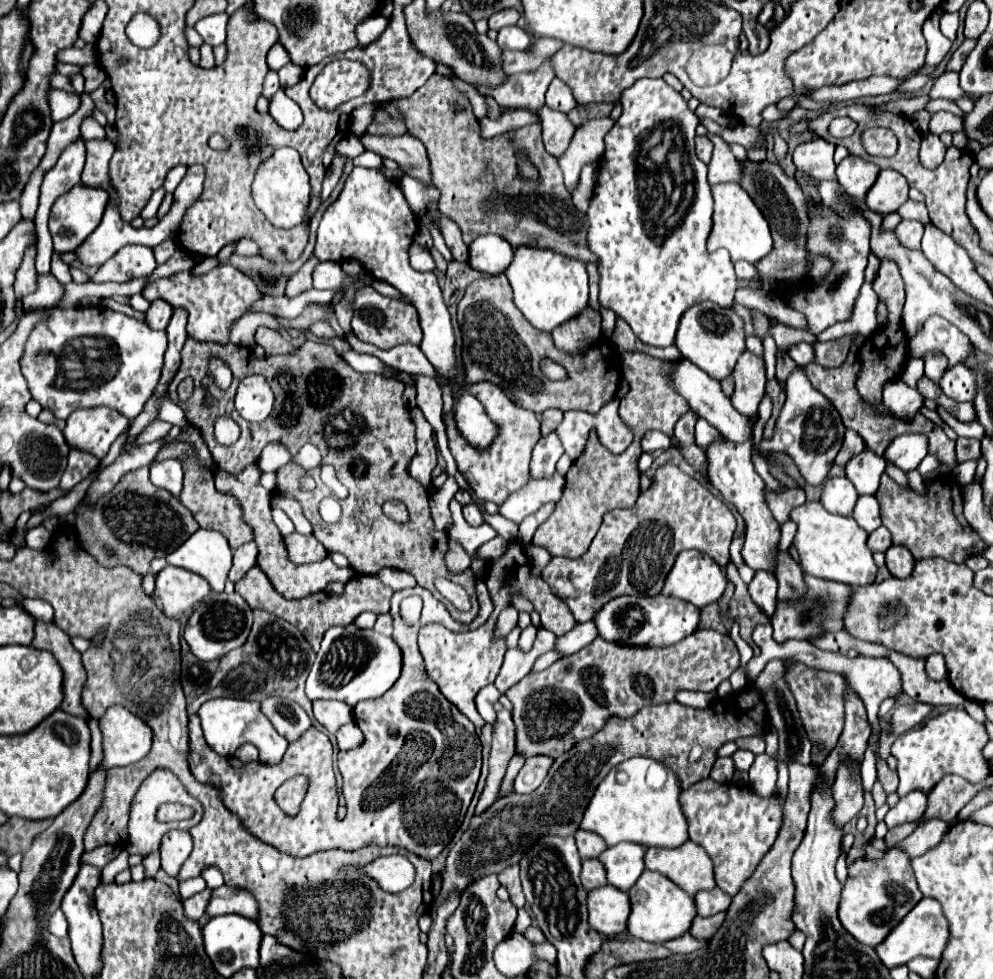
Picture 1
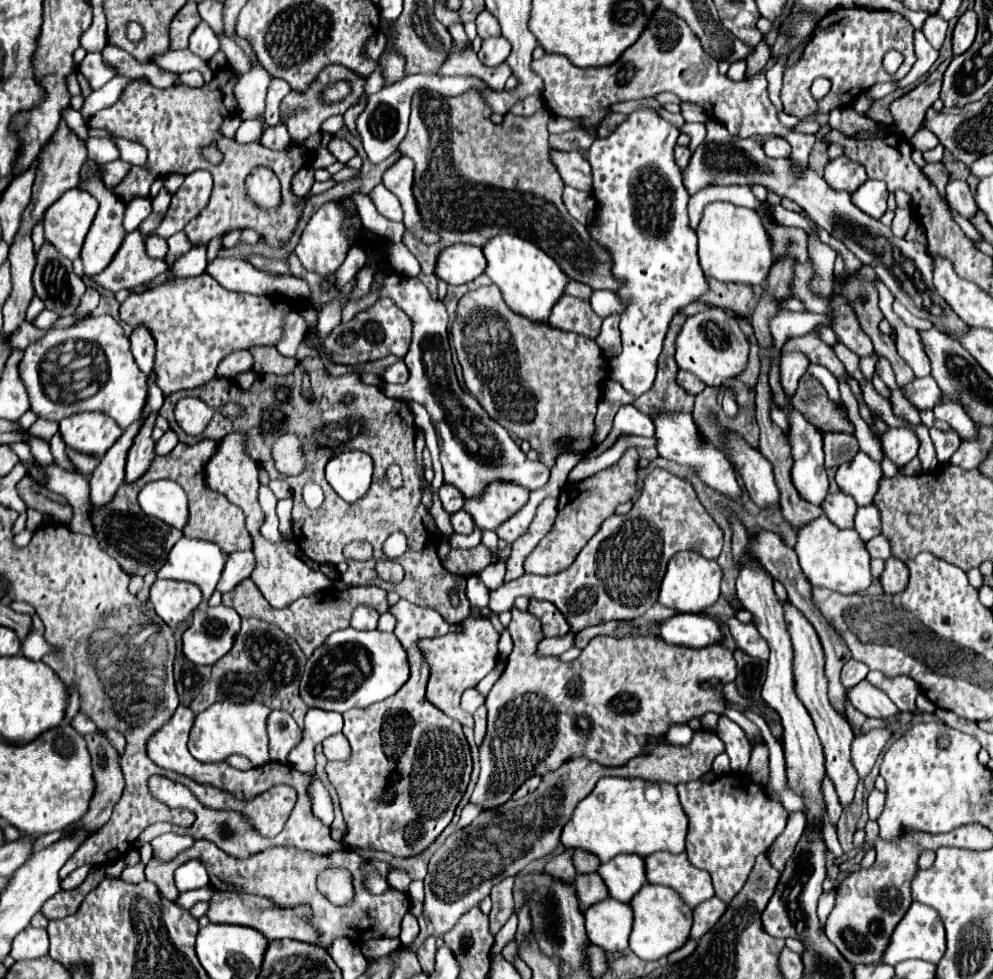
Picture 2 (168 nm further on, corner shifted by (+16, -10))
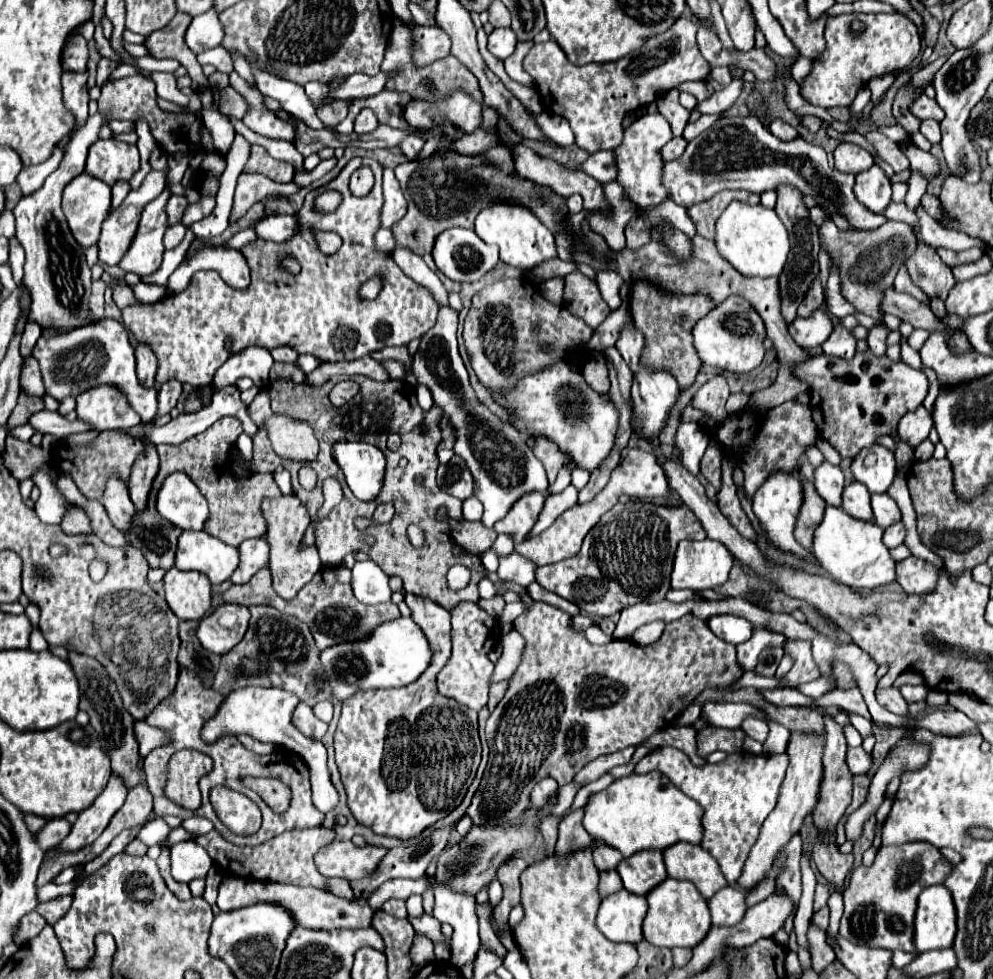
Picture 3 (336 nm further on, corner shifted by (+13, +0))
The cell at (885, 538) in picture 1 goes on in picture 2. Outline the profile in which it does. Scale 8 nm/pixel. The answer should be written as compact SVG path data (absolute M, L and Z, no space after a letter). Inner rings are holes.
M874 536L872 540L866 542L866 548L872 558L882 558L882 560L890 558L890 544L884 536Z

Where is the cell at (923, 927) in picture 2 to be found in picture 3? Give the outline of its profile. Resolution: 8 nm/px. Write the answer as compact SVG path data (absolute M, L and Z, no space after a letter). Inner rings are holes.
M929 886L919 896L913 942L919 952L949 948L957 932L955 904L945 886Z

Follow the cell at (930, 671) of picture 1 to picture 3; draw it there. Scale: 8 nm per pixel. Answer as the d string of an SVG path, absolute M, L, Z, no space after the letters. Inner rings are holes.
M919 684L919 686L901 686L899 692L901 692L903 698L911 704L911 702L925 700L925 696L927 696L927 692L929 692L929 686L927 686L927 684Z

